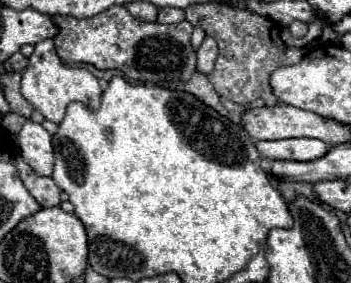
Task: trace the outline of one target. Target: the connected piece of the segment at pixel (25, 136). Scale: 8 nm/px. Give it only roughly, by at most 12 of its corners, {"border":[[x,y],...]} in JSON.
{"border":[[27,120],[17,134],[21,158],[39,176],[53,172],[51,134]]}

